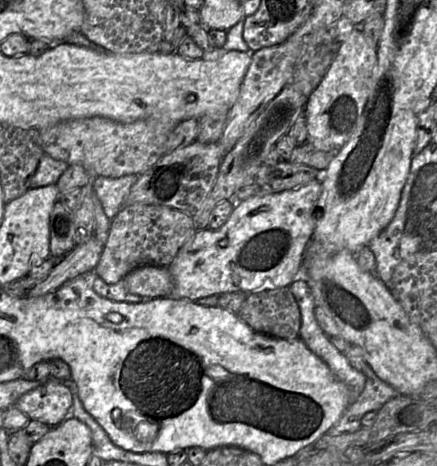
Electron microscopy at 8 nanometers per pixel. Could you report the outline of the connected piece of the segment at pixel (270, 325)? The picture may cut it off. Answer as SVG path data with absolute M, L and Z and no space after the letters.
M290 287L248 293L237 315L255 332L285 340L300 337L300 310Z

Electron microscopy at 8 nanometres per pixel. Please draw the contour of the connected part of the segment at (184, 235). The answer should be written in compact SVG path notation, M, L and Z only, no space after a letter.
M140 203L123 205L111 220L108 240L94 270L107 284L116 284L144 265L168 267L195 232L193 216L181 210Z

